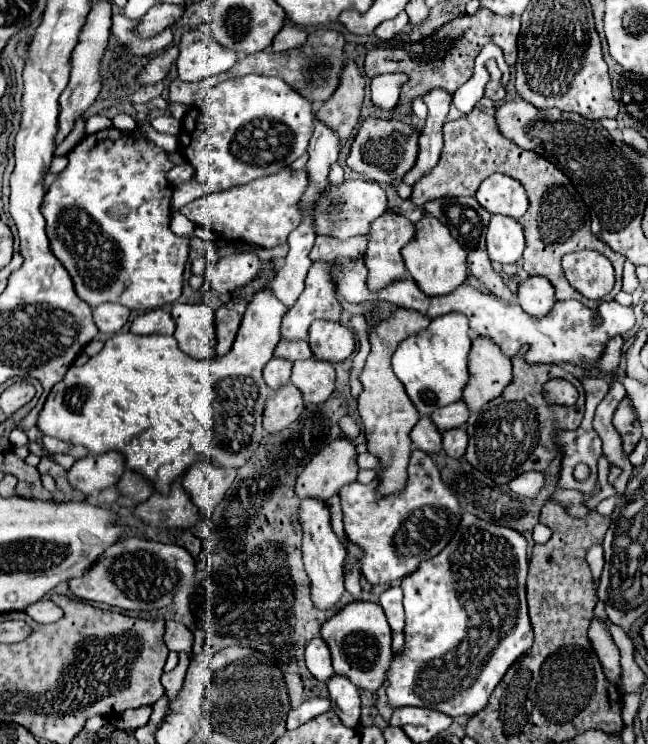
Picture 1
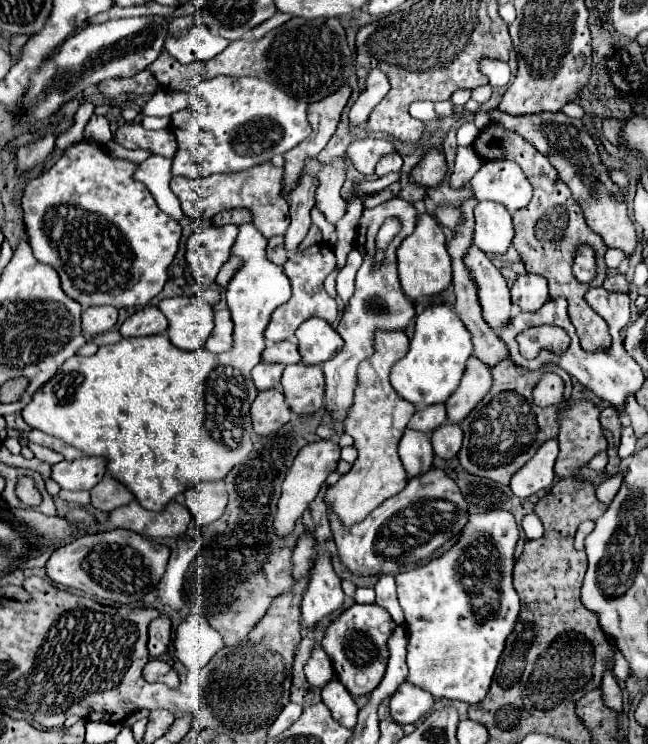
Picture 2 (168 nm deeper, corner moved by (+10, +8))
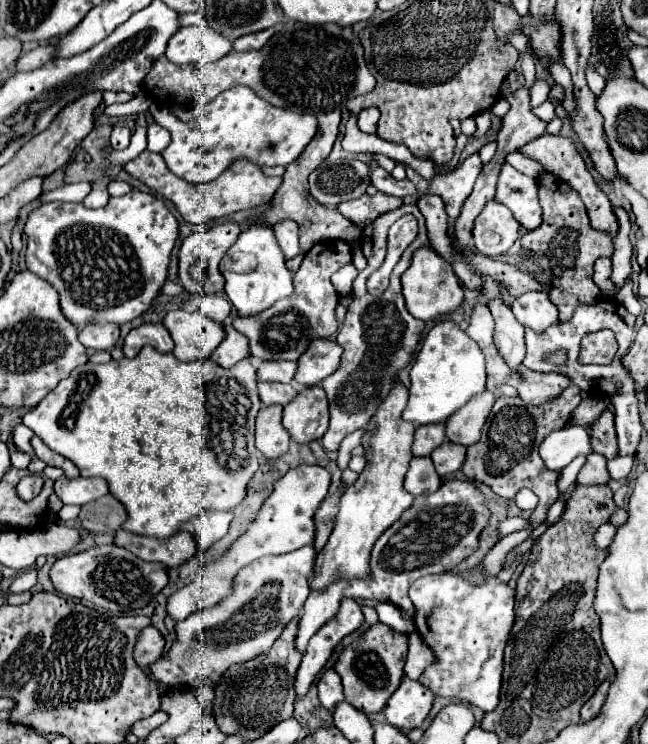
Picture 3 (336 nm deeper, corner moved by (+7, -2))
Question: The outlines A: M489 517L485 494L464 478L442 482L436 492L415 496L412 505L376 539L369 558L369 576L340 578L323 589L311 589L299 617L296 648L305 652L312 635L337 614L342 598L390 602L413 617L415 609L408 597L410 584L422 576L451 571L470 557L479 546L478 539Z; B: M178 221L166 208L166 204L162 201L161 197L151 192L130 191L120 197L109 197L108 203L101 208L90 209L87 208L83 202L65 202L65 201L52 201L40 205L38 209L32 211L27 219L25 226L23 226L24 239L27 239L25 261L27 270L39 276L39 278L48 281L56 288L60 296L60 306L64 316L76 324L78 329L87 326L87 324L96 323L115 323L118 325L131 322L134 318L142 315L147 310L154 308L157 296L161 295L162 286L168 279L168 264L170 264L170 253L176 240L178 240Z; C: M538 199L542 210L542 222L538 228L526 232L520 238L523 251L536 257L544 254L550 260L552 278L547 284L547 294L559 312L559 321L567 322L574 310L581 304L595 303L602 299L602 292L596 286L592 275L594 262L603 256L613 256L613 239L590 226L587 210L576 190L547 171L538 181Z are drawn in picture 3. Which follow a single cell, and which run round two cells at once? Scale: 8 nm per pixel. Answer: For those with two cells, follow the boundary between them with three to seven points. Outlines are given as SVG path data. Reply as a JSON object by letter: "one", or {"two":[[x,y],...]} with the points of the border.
{"A":"one","B":"one","C":"one"}

